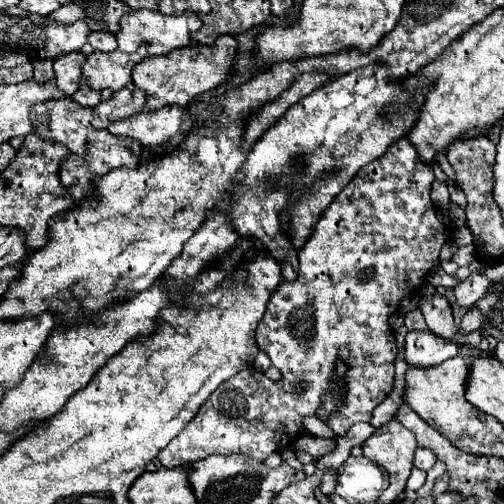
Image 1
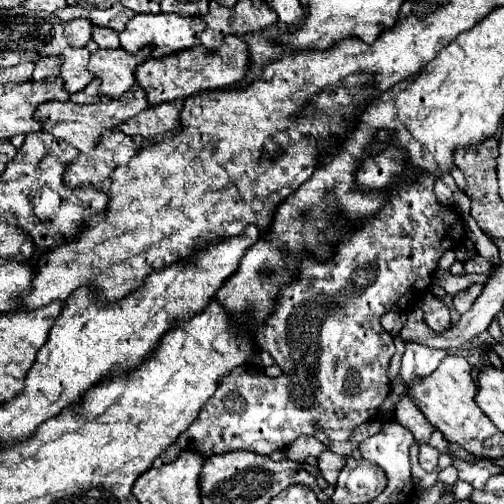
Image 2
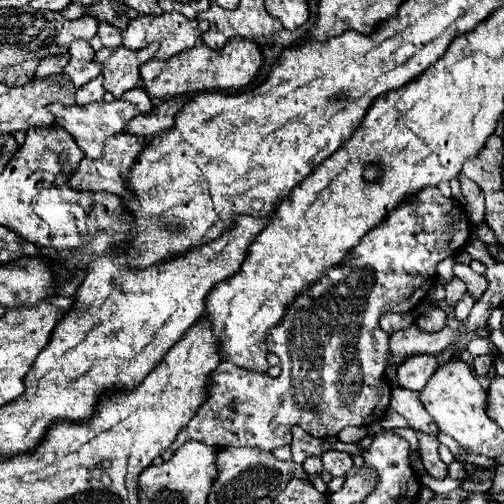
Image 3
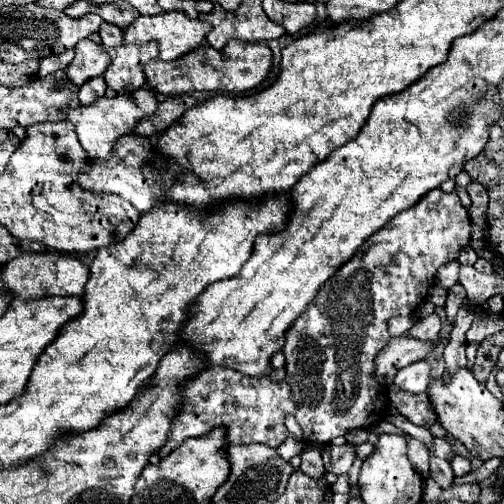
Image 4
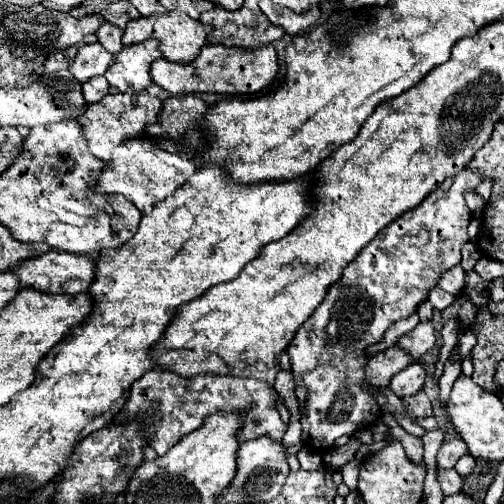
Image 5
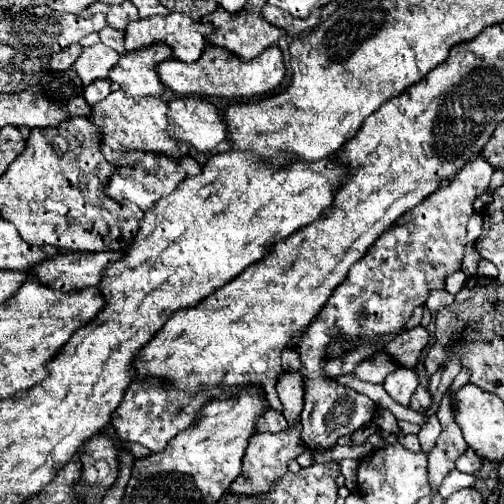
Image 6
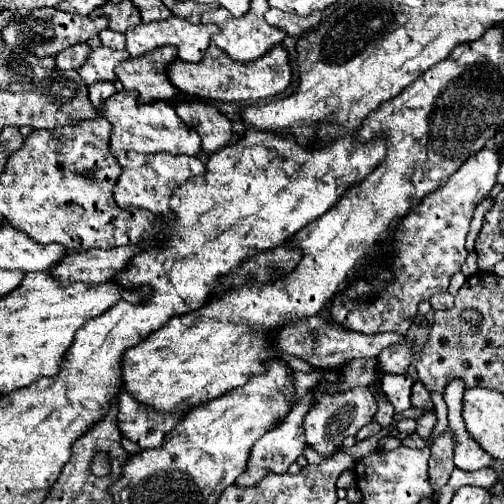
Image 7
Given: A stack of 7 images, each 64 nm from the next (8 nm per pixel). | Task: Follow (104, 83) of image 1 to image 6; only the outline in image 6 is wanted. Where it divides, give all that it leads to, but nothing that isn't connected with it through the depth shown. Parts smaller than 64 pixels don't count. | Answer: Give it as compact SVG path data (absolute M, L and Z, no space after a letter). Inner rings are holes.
M154 44L152 48L124 54L116 68L112 68L110 80L120 84L120 88L136 100L162 96L168 88L162 84L156 68L168 58L172 58L172 48L168 48L168 44Z

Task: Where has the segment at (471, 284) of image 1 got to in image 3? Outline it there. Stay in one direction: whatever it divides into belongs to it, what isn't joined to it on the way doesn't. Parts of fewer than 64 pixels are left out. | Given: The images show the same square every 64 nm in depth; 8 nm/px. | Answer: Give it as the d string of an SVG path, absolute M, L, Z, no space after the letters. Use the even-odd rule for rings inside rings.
M464 294L462 300L460 300L460 302L456 304L456 308L454 308L454 316L456 316L456 320L458 320L458 322L466 322L466 318L468 318L472 306L474 306L474 298L472 298L470 294Z

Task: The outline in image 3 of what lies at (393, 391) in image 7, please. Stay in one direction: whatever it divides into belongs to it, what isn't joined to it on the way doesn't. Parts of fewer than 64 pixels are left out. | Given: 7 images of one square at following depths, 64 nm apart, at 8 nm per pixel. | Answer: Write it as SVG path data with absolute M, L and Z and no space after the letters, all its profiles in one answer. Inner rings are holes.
M412 356L408 362L400 364L396 370L398 384L406 390L422 392L426 382L432 378L432 372L436 372L438 364L434 356Z

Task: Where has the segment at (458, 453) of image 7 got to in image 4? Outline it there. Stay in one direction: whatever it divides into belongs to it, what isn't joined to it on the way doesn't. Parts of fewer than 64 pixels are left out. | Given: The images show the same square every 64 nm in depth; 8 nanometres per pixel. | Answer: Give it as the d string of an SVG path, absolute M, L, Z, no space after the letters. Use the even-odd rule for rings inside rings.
M464 456L454 458L454 460L452 460L452 470L454 470L454 474L456 474L456 476L464 476L464 474L468 474L468 472L472 470L470 460L468 460L468 458L464 458Z

